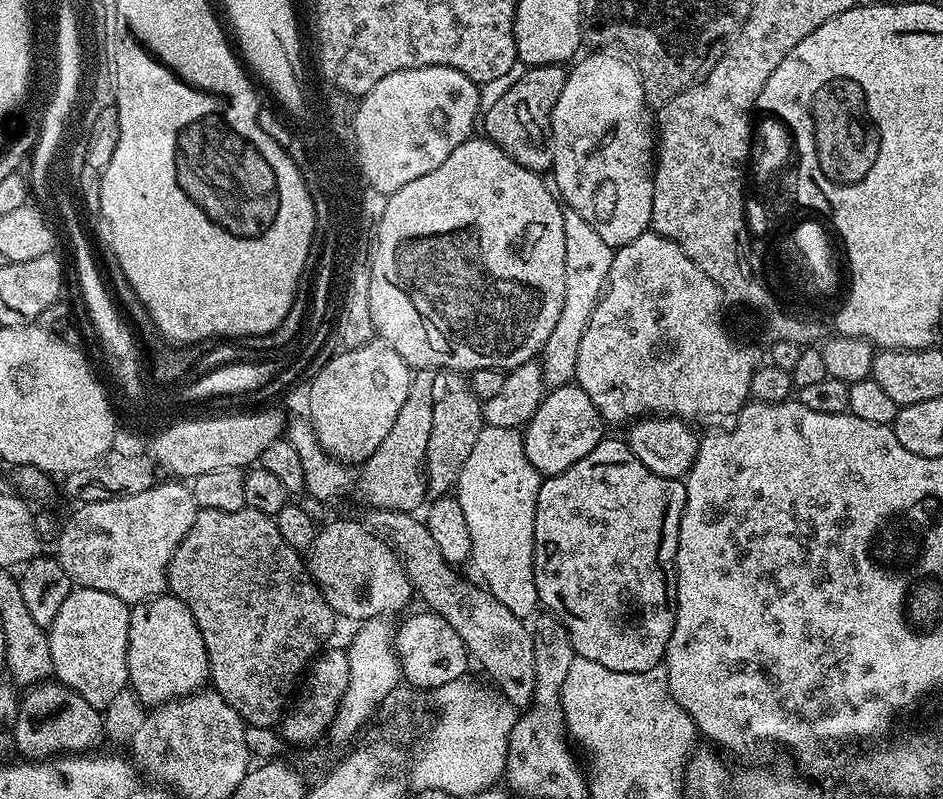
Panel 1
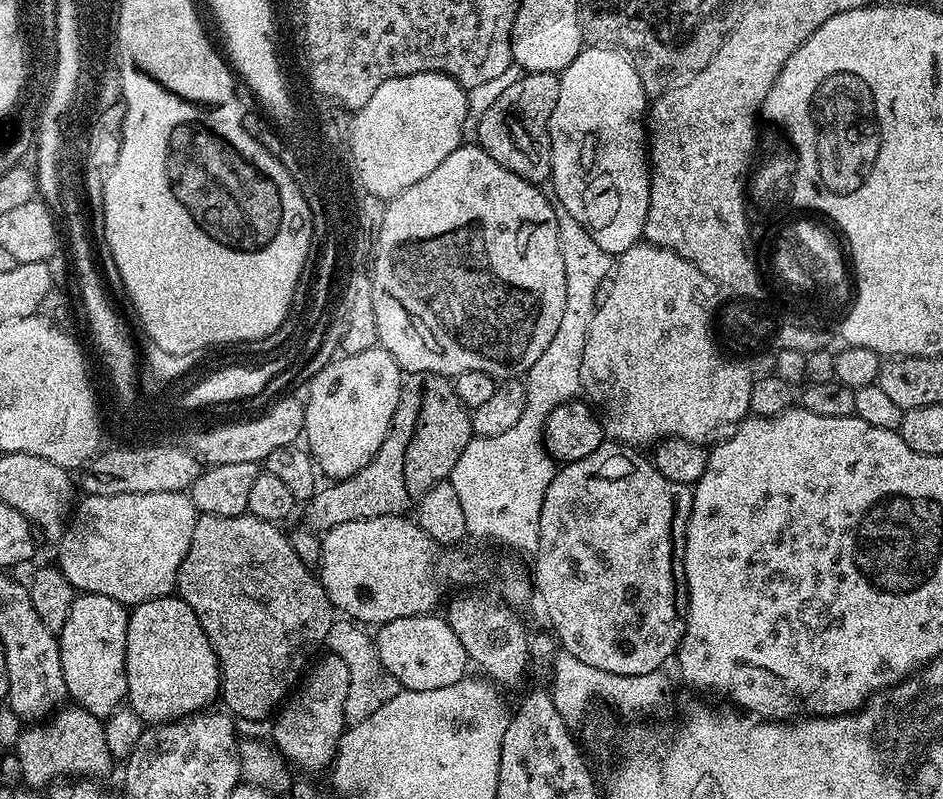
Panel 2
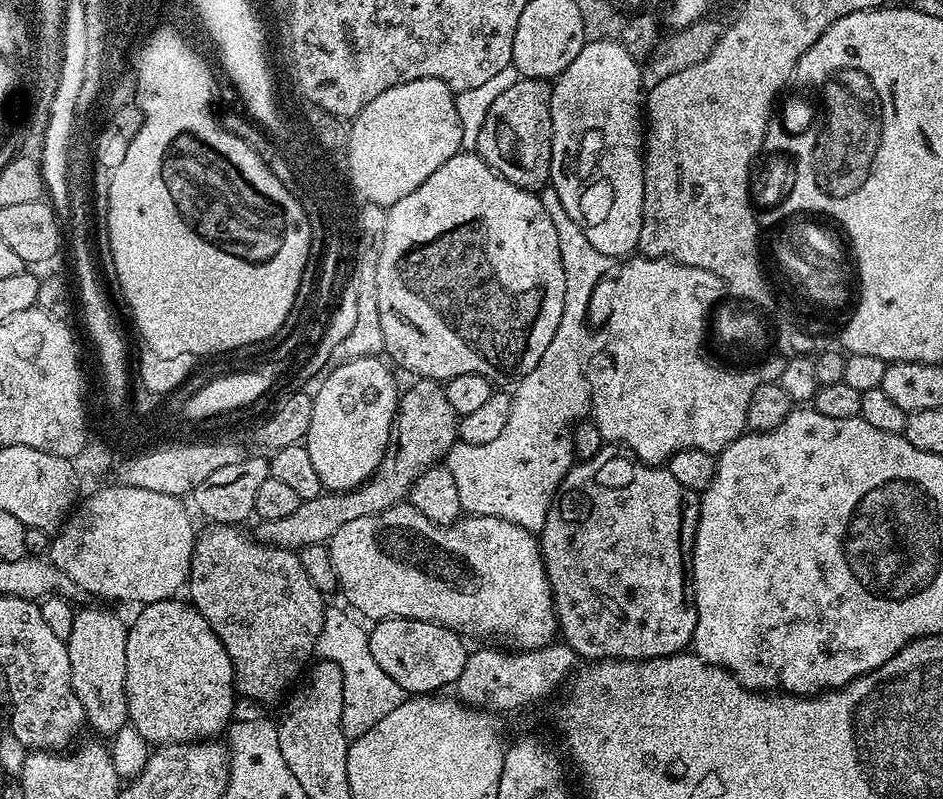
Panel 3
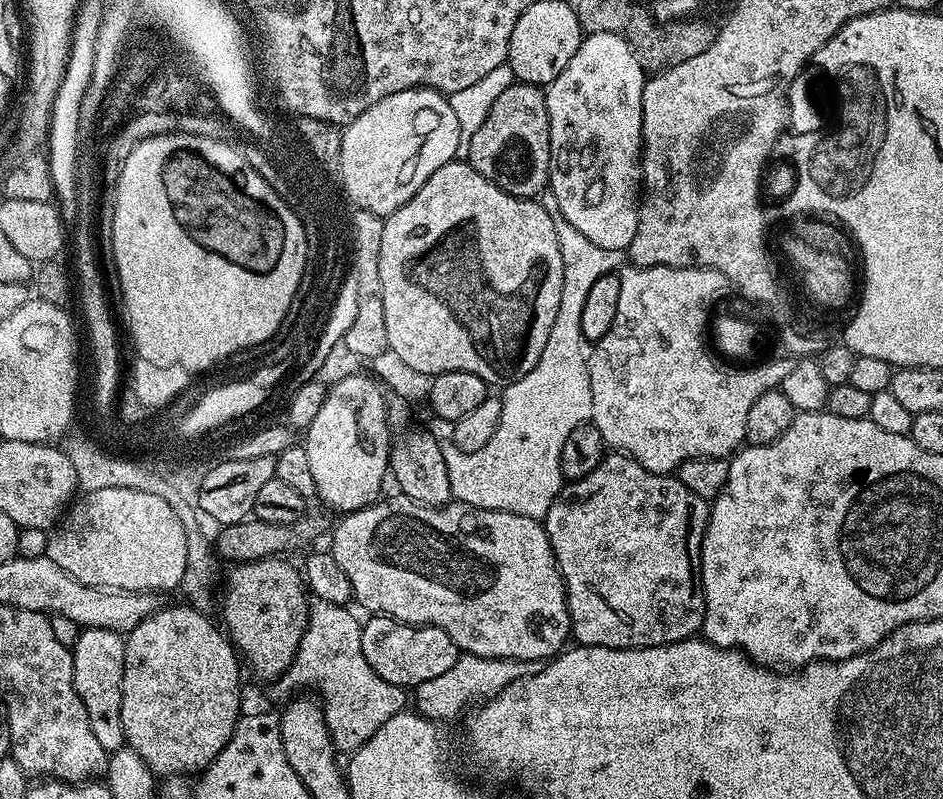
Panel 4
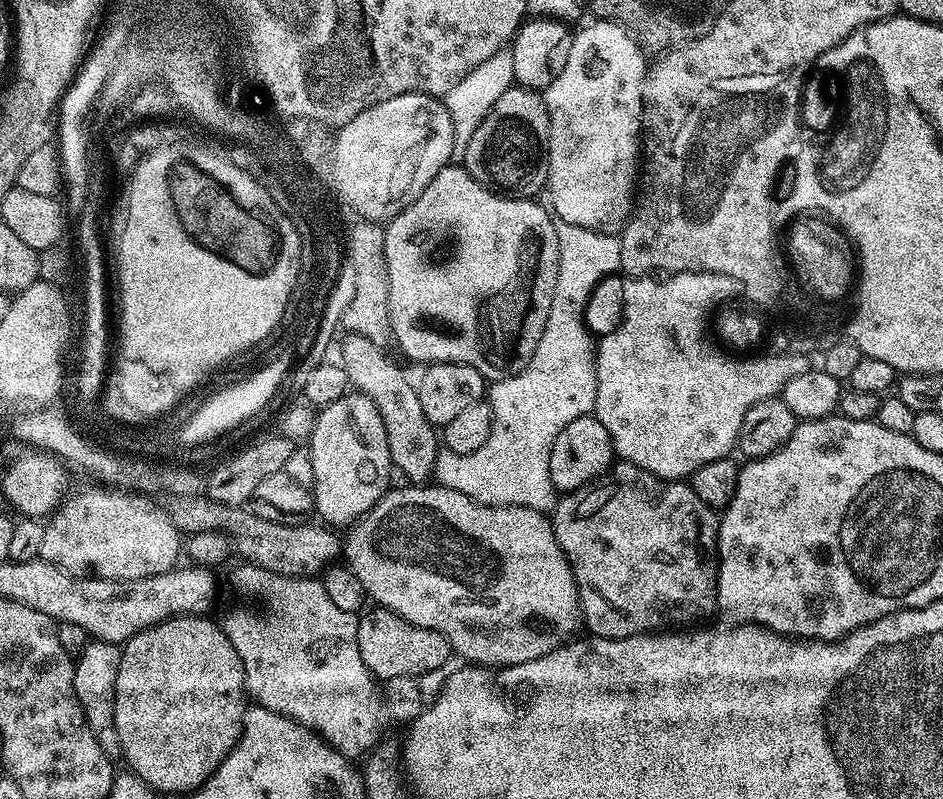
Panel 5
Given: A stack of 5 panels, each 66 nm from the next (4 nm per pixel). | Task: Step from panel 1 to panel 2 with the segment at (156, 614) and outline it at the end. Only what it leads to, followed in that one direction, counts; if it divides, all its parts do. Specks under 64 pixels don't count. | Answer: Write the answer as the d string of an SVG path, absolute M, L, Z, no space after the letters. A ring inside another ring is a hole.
M173 594L147 600L135 605L128 614L126 630L126 682L128 683L127 707L133 708L145 725L171 724L185 716L203 713L217 703L220 696L220 663L202 630L202 622L186 606L179 595Z

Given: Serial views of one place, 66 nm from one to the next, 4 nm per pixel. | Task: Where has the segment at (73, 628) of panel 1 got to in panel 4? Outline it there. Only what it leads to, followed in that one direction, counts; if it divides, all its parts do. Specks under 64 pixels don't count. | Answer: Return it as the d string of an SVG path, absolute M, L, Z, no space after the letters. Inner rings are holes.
M101 628L83 629L70 649L74 666L74 690L86 706L86 718L90 718L90 730L98 738L102 750L109 754L125 747L122 730L122 670L124 669L125 637L114 630Z

